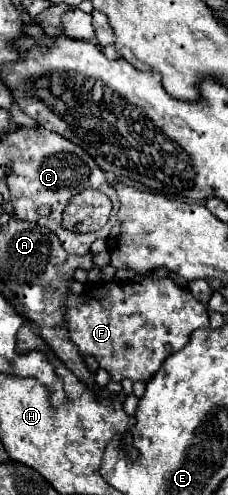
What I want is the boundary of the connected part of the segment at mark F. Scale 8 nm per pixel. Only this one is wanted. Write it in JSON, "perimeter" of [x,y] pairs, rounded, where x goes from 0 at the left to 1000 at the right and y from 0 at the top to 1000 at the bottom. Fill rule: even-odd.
{"perimeter":[[[636,558],[618,570],[461,570],[382,594],[303,594],[285,606],[285,655],[346,715],[417,719],[434,739],[487,756],[487,768],[531,772],[539,764],[566,764],[575,772],[654,772],[732,719],[768,715],[829,691],[846,667],[917,663],[917,634],[908,622],[864,610],[820,582],[776,578],[750,562],[680,566]]]}

